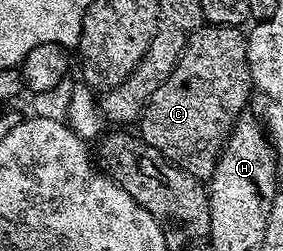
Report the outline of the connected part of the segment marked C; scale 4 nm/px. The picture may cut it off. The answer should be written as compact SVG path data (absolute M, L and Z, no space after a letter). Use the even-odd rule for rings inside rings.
M201 26L188 37L188 45L182 50L170 78L166 78L148 100L138 121L138 135L170 163L177 164L201 182L211 181L224 141L247 109L244 107L251 96L254 96L254 89L248 65L247 35L236 26Z

